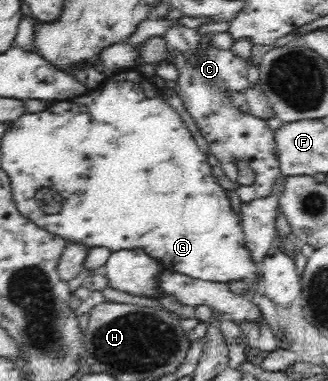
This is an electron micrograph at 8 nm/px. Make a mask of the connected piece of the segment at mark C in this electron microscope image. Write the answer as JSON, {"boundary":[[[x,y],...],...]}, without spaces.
{"boundary":[[[210,36],[203,39],[203,46],[196,51],[173,49],[167,54],[168,62],[178,71],[173,80],[176,83],[174,89],[186,111],[196,122],[209,151],[220,158],[219,169],[223,170],[232,183],[238,183],[238,168],[230,160],[230,156],[250,163],[255,181],[251,185],[238,185],[236,191],[240,201],[270,196],[271,186],[280,177],[273,131],[269,129],[266,120],[258,119],[248,111],[243,113],[235,104],[236,95],[246,94],[248,89],[255,87],[248,79],[246,58],[236,54],[230,47],[216,45],[209,38]]]}

